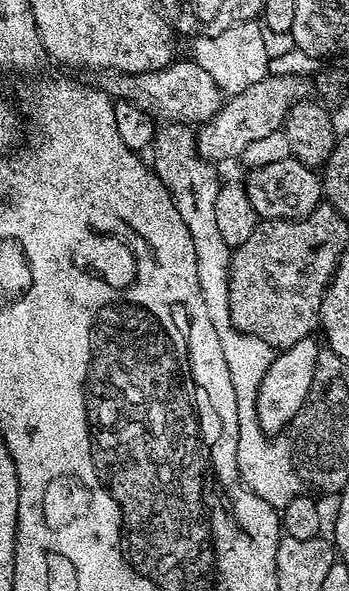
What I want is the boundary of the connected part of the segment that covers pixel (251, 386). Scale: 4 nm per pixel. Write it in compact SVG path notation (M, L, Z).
M162 123L153 137L151 145L151 167L168 188L187 230L191 234L191 242L195 246L195 270L199 270L199 290L203 290L203 303L207 306L207 318L211 318L211 326L215 326L215 334L219 336L219 346L223 346L223 362L227 362L227 370L231 374L231 386L235 386L235 406L239 414L239 442L237 443L237 469L241 475L241 483L249 491L254 492L263 502L272 504L280 510L291 502L291 498L302 495L303 481L293 464L293 453L288 447L276 444L276 439L270 438L259 426L257 417L257 395L259 382L263 382L263 374L271 366L275 349L267 342L255 338L251 334L243 334L231 322L229 309L229 258L231 250L227 242L223 242L223 234L219 234L219 226L215 226L215 198L219 194L223 180L217 177L217 172L210 161L205 160L197 152L197 137L194 129L188 124Z

